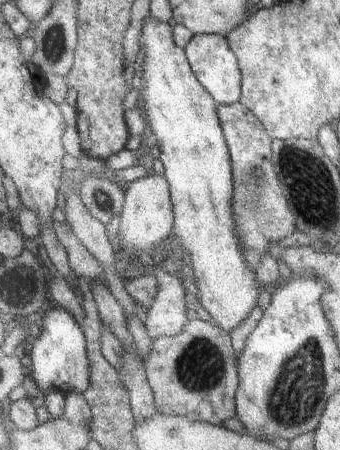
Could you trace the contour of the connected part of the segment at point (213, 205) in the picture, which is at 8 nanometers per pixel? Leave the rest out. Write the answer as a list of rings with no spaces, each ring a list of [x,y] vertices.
[[[148,18],[144,22],[140,47],[144,53],[143,79],[144,88],[141,108],[147,118],[150,131],[156,136],[159,151],[159,160],[165,169],[164,176],[170,184],[170,196],[174,208],[174,236],[176,244],[182,244],[188,254],[192,256],[192,270],[196,274],[197,299],[204,310],[212,316],[211,323],[226,332],[228,336],[250,316],[256,308],[260,298],[262,286],[257,282],[255,271],[244,260],[246,252],[242,248],[236,216],[234,215],[234,176],[231,156],[220,124],[217,112],[218,103],[200,84],[190,62],[186,56],[185,48],[180,48],[174,40],[172,26],[168,22],[160,22],[156,18]]]

